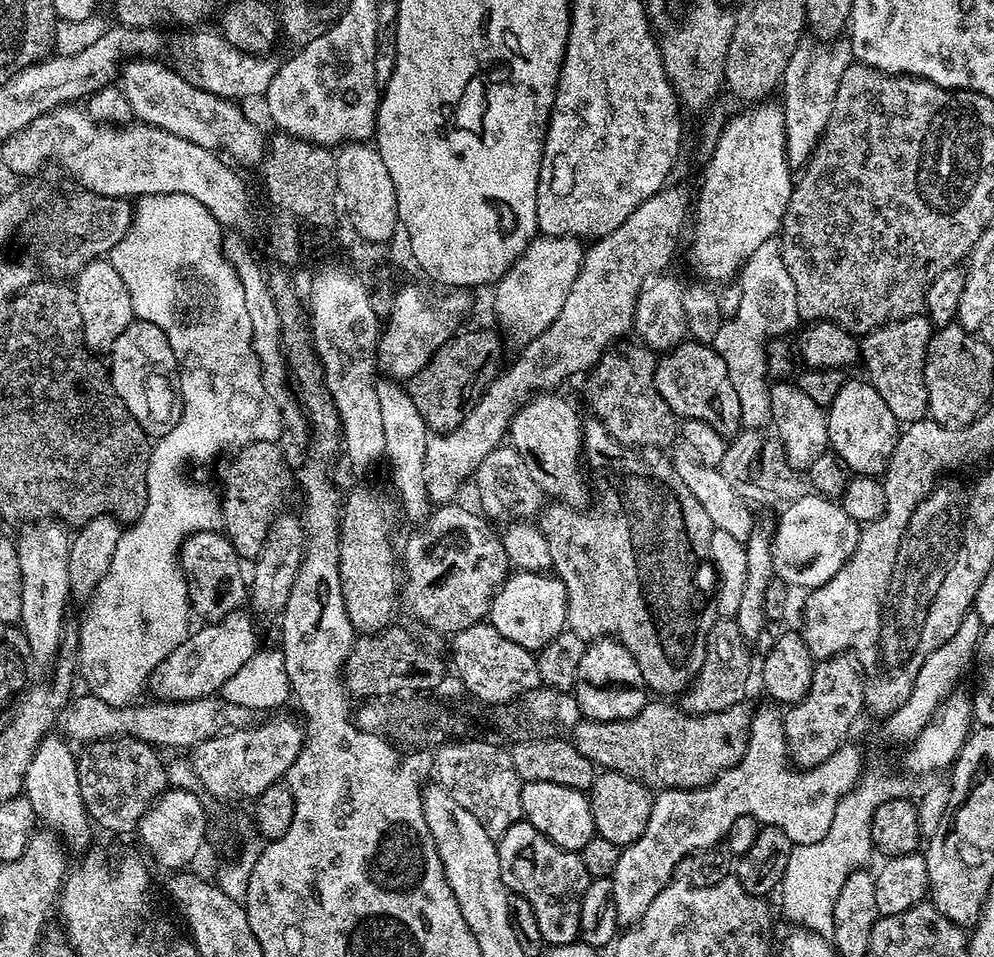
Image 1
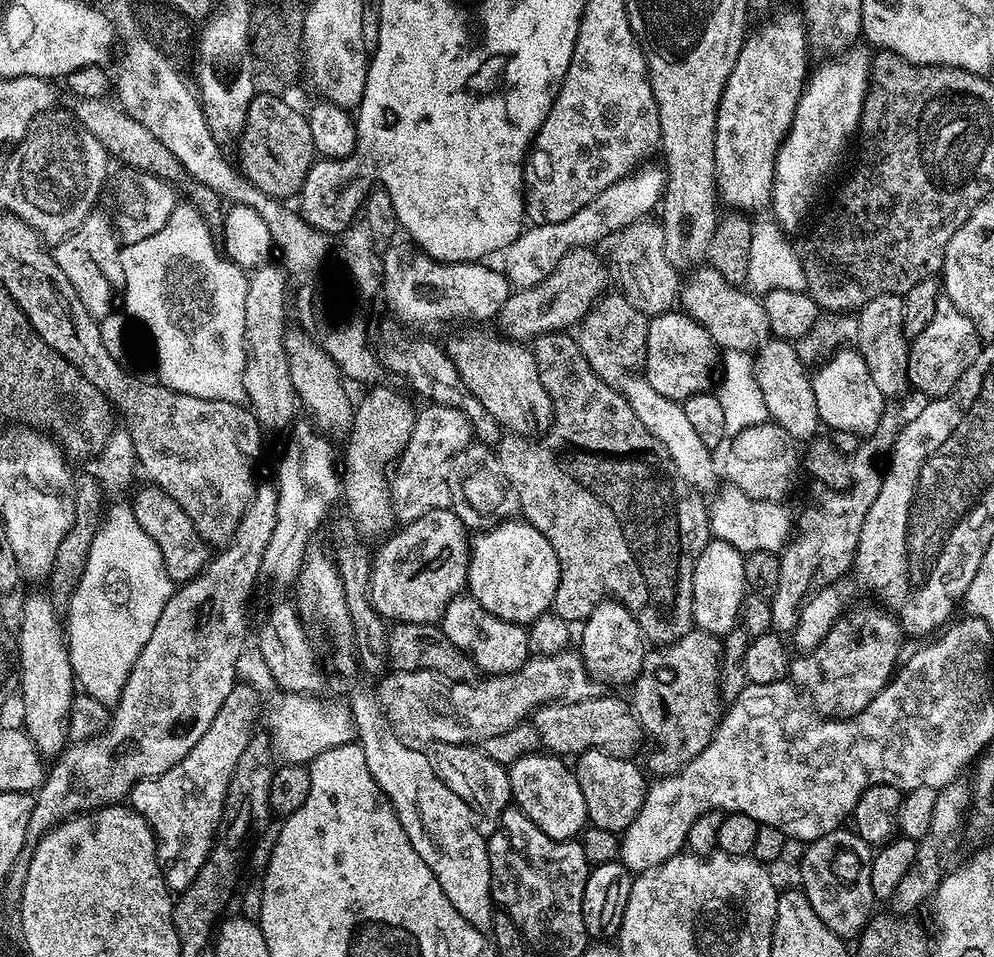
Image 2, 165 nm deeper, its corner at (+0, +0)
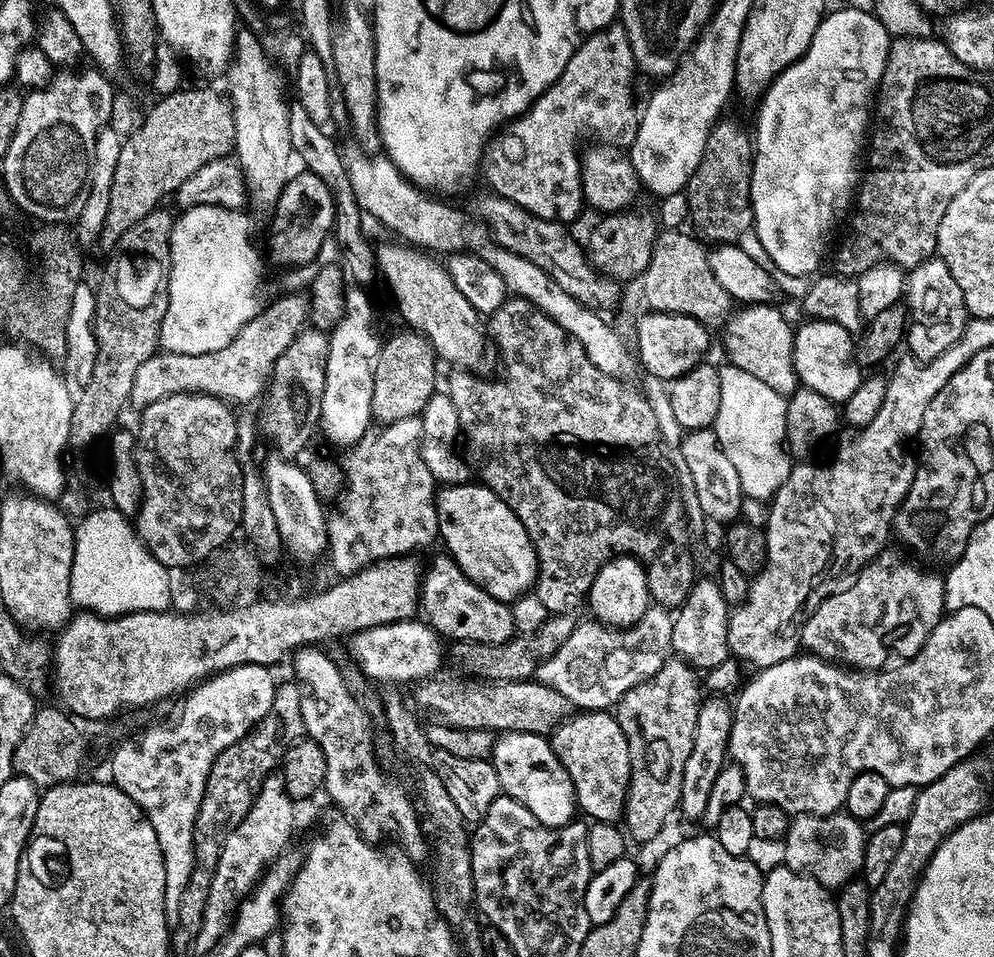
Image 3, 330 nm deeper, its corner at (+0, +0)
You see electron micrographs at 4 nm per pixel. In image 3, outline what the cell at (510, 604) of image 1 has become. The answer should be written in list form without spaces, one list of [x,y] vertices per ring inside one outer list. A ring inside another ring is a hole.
[[[480,482],[450,484],[436,493],[436,517],[438,518],[439,539],[444,539],[447,555],[486,594],[511,602],[519,596],[533,591],[540,567],[536,547],[532,545],[526,526],[494,494]]]

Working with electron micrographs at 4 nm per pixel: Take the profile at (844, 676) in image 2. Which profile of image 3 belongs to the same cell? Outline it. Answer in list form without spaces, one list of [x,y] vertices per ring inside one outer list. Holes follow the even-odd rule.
[[[879,552],[865,568],[860,569],[846,590],[826,598],[812,611],[800,631],[801,645],[809,653],[831,660],[833,664],[842,664],[857,670],[879,670],[885,667],[889,663],[888,651],[891,648],[896,648],[900,658],[916,656],[938,626],[938,622],[946,615],[944,584],[945,577],[941,573],[939,576],[936,572],[919,568],[900,552]]]

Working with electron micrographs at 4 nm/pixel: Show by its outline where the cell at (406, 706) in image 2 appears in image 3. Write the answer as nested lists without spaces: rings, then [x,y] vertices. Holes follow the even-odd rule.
[[[649,606],[646,614],[629,628],[612,628],[595,618],[577,623],[576,629],[542,666],[534,679],[558,690],[569,705],[580,710],[608,710],[634,686],[650,678],[670,658],[673,613],[667,608]]]

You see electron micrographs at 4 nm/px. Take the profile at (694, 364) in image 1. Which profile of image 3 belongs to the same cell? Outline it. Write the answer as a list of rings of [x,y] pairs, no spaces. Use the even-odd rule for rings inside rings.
[[[645,311],[645,316],[636,324],[634,352],[638,364],[649,376],[671,382],[682,374],[694,370],[705,359],[708,352],[709,329],[694,318],[669,312]]]

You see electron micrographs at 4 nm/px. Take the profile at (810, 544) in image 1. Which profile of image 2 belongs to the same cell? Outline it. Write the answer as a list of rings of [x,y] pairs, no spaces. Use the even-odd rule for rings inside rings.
[[[729,484],[722,485],[713,493],[713,500],[708,504],[708,526],[709,533],[720,541],[728,542],[730,545],[738,549],[739,552],[774,552],[779,553],[784,545],[790,539],[790,531],[792,528],[792,520],[788,512],[783,507],[783,503],[775,500],[752,499],[740,487],[734,487]]]

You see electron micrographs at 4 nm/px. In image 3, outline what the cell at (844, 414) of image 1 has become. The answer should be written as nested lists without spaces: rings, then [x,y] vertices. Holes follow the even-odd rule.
[[[807,319],[804,324],[795,329],[793,344],[793,365],[799,383],[810,390],[818,390],[822,398],[830,398],[833,404],[840,406],[850,398],[862,382],[864,372],[862,366],[856,361],[856,340],[853,333],[829,320]]]

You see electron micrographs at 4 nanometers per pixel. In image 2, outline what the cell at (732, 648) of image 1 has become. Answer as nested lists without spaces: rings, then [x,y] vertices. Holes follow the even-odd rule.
[[[693,630],[682,638],[678,638],[673,644],[665,644],[663,646],[656,646],[651,649],[644,657],[644,665],[642,670],[637,674],[634,683],[631,685],[630,691],[630,707],[632,715],[635,716],[636,721],[640,724],[641,733],[652,743],[652,749],[648,752],[648,764],[646,768],[649,773],[653,772],[653,777],[661,778],[664,776],[672,776],[676,772],[681,772],[684,767],[691,762],[698,754],[702,754],[702,750],[706,745],[712,741],[712,736],[716,733],[716,729],[722,719],[722,698],[720,696],[720,657],[722,655],[722,640],[721,637],[712,636],[709,632],[702,632]]]

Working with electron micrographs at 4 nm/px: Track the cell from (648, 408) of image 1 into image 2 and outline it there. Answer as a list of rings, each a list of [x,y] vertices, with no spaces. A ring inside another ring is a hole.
[[[605,294],[597,300],[596,305],[580,321],[575,333],[582,354],[588,359],[592,369],[606,381],[613,379],[612,372],[624,374],[643,365],[649,321],[649,317],[636,310],[624,295],[612,295]]]

